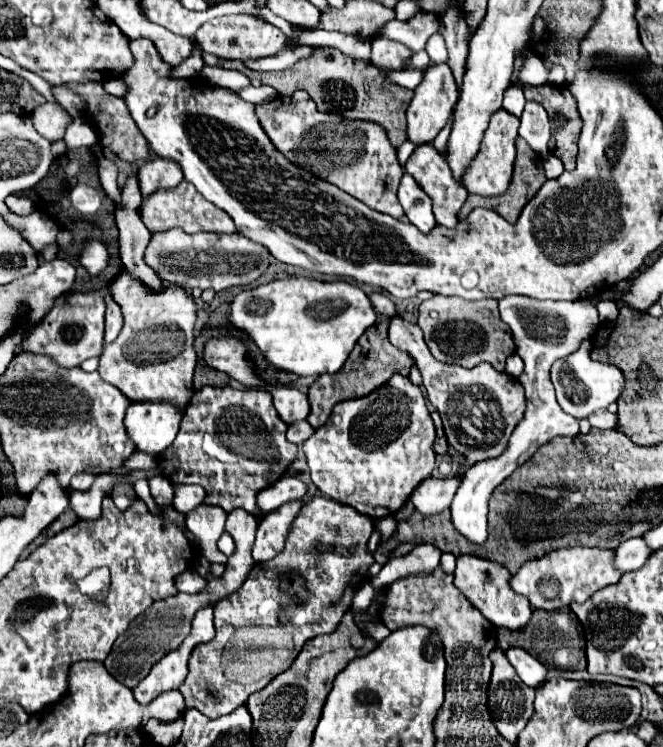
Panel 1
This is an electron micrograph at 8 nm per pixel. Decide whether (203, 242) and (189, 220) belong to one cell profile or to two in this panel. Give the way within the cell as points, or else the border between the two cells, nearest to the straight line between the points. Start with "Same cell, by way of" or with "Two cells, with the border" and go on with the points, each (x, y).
Two cells, with the border (150, 232), (162, 232), (170, 229), (180, 228), (187, 232), (187, 234), (192, 235), (199, 232), (214, 232), (219, 234), (236, 233)

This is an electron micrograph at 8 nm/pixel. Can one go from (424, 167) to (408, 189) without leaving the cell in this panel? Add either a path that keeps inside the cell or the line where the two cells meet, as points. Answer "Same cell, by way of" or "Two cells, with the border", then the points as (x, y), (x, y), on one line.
Two cells, with the border (404, 173), (409, 173), (413, 176), (419, 183), (419, 186), (432, 198), (433, 212), (435, 213), (438, 225)

